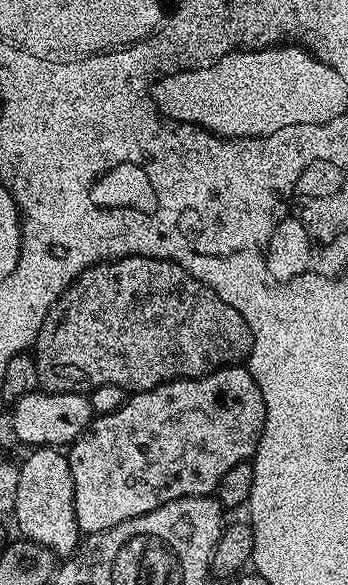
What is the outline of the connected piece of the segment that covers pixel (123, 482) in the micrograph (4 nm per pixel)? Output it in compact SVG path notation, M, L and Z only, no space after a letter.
M242 365L221 367L219 371L213 371L211 375L205 375L199 379L174 379L171 383L162 383L151 391L133 392L120 409L107 415L94 417L88 424L86 431L68 447L72 485L76 489L76 521L79 532L95 535L101 531L107 531L124 521L132 521L144 513L152 513L152 509L180 497L213 496L218 490L218 483L233 466L253 460L262 436L265 420L266 410L264 409L264 397L260 393L260 385L256 385L252 373Z

